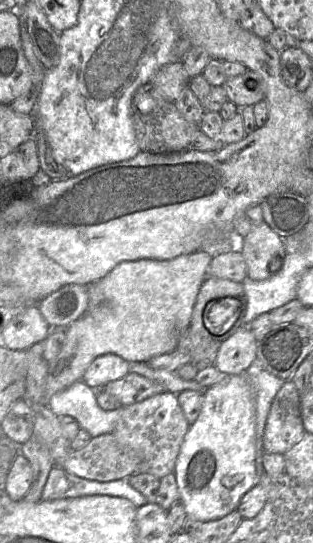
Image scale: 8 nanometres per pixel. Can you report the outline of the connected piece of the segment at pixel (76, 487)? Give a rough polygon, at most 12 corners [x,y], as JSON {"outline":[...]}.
{"outline":[[59,466],[50,470],[41,500],[88,495],[127,498],[137,508],[147,498],[128,478],[99,482]]}

